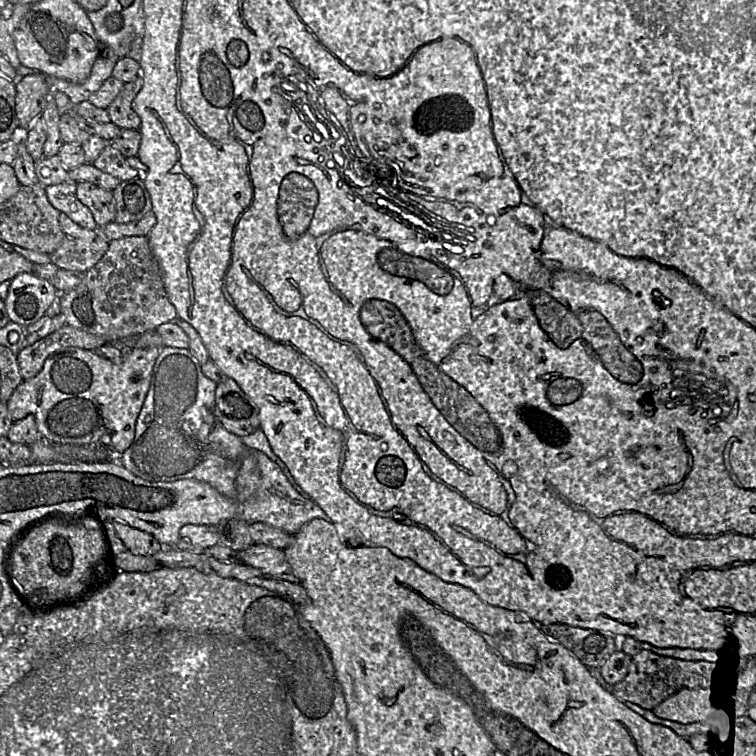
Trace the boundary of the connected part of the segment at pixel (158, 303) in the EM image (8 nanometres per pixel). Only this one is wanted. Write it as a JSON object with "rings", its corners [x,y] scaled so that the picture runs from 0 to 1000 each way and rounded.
{"rings":[[[168,312],[144,319],[142,332],[112,360],[110,372],[93,385],[79,386],[77,393],[87,430],[135,444],[142,450],[160,451],[192,438],[204,437],[210,430],[235,421],[231,406],[221,393],[213,357],[198,331],[194,312]]]}

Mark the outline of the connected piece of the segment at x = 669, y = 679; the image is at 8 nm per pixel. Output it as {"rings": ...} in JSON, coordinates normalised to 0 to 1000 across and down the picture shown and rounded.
{"rings":[[[849,860],[836,868],[828,896],[808,907],[808,917],[821,929],[840,931],[853,939],[865,938],[896,915],[911,911],[952,914],[967,898],[985,886],[991,874],[964,874],[956,880],[938,878],[930,874],[902,874]]]}

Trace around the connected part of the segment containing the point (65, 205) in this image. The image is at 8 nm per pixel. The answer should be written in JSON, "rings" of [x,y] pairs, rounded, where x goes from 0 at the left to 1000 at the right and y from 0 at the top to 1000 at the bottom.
{"rings":[[[87,238],[79,243],[60,247],[66,270],[86,282],[95,292],[118,304],[130,303],[123,284],[101,259],[101,241]]]}

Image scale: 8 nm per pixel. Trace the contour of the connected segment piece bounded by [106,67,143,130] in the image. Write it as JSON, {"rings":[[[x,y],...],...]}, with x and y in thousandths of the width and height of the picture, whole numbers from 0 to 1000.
{"rings":[[[187,89],[185,99],[176,107],[164,110],[160,120],[142,142],[148,163],[157,169],[183,171],[185,168],[185,155],[176,147],[173,136],[189,111]]]}

